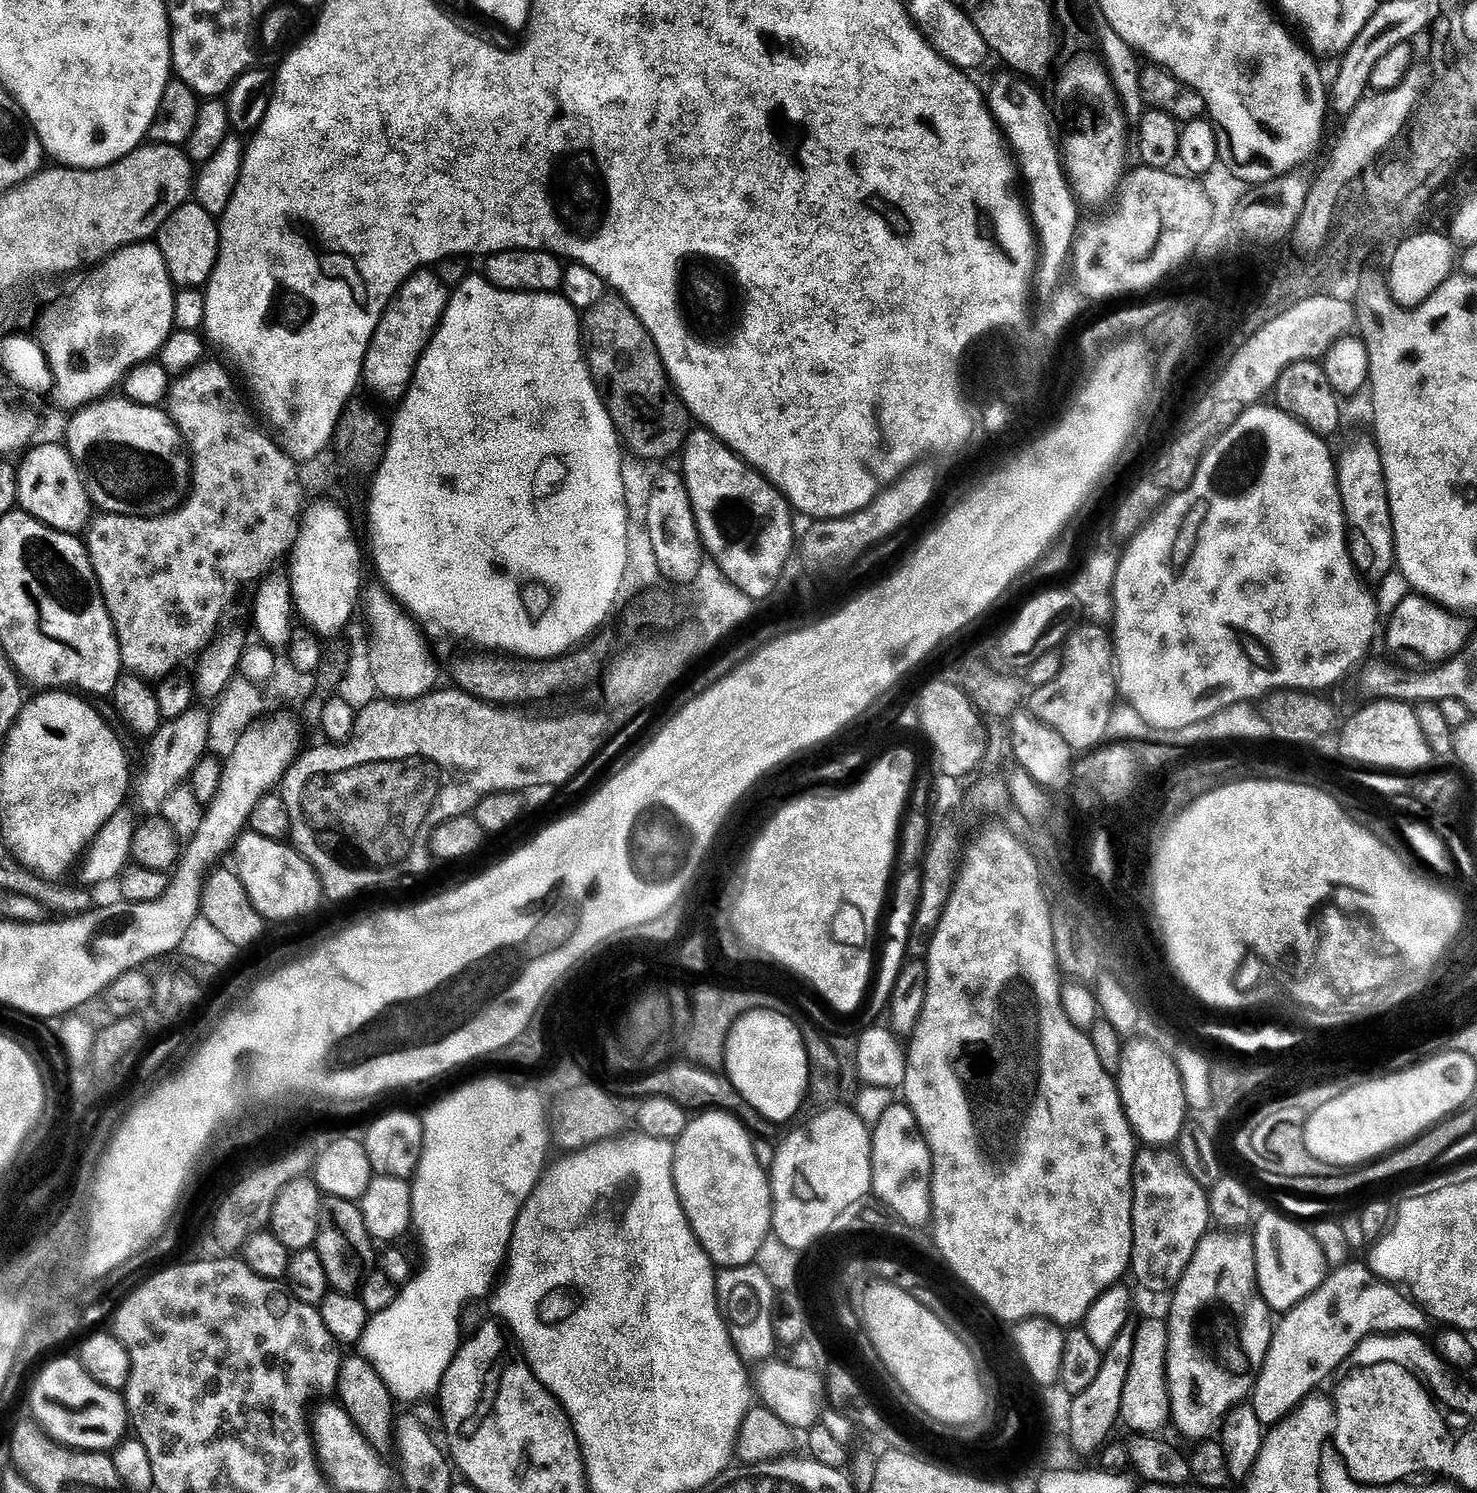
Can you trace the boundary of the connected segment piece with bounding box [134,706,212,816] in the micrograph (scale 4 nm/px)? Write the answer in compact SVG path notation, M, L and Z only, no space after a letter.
M193 706L171 721L167 727L168 734L167 730L161 728L151 737L150 758L154 762L148 763L142 778L137 782L135 779L134 782L134 794L136 792L141 806L146 810L145 813L152 816L161 813L165 800L183 783L182 780L187 781L191 777L199 760L207 755L211 718L208 708L206 710Z

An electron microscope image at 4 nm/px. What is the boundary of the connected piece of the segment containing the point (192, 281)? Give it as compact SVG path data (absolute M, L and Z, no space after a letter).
M189 202L174 210L174 214L170 214L168 221L161 226L154 243L162 250L162 258L166 262L166 270L170 274L173 285L180 290L186 288L200 290L212 277L212 271L216 269L220 257L220 225L217 217L211 216L200 204Z

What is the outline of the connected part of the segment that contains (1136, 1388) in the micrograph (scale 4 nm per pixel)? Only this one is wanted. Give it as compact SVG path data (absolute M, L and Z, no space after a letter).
M1163 1319L1148 1320L1136 1329L1133 1364L1122 1392L1120 1420L1136 1434L1160 1434L1172 1418L1172 1394L1168 1384L1168 1326Z

